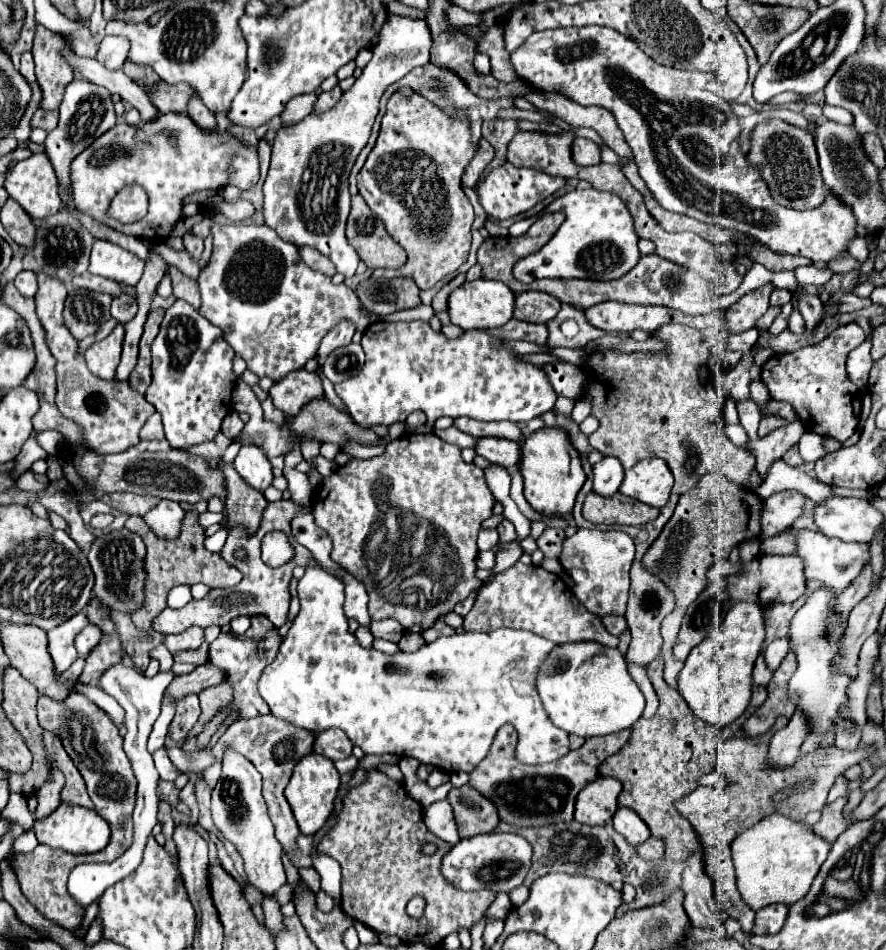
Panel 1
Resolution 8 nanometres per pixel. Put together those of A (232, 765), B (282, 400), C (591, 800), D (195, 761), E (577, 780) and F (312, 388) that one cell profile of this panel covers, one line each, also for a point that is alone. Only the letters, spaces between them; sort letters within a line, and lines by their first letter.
A
B F
C
D
E

